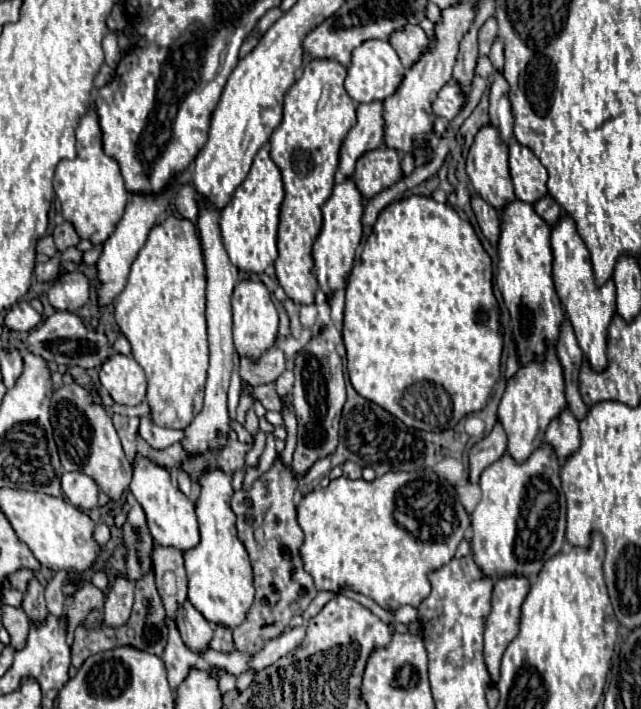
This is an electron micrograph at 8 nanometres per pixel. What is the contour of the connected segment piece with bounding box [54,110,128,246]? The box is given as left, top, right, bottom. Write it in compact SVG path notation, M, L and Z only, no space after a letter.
M94 110L80 120L76 130L76 152L78 156L74 160L62 160L56 166L54 192L62 202L64 220L76 228L80 238L86 238L92 246L98 246L114 232L114 226L122 218L128 202L128 190L124 188L116 160L106 156L102 150L102 132Z

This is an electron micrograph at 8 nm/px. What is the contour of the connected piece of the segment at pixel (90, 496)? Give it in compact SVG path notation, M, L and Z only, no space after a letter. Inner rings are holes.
M66 472L62 476L62 492L76 508L90 510L98 506L98 486L84 472Z

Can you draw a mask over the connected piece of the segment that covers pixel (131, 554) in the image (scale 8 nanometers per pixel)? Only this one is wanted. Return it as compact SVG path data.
M128 494L128 504L130 504L130 512L122 526L124 546L128 550L126 552L126 576L136 582L140 580L140 576L146 576L148 572L152 572L152 560L150 560L152 536L146 526L144 510L134 500L132 494Z

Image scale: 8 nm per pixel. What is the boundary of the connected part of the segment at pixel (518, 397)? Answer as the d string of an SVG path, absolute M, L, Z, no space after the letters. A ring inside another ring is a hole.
M552 344L544 354L542 362L528 362L518 368L518 372L508 380L504 396L498 406L498 418L508 434L508 454L516 462L524 462L540 444L544 442L546 426L556 418L566 406L564 396L564 376L562 366Z

